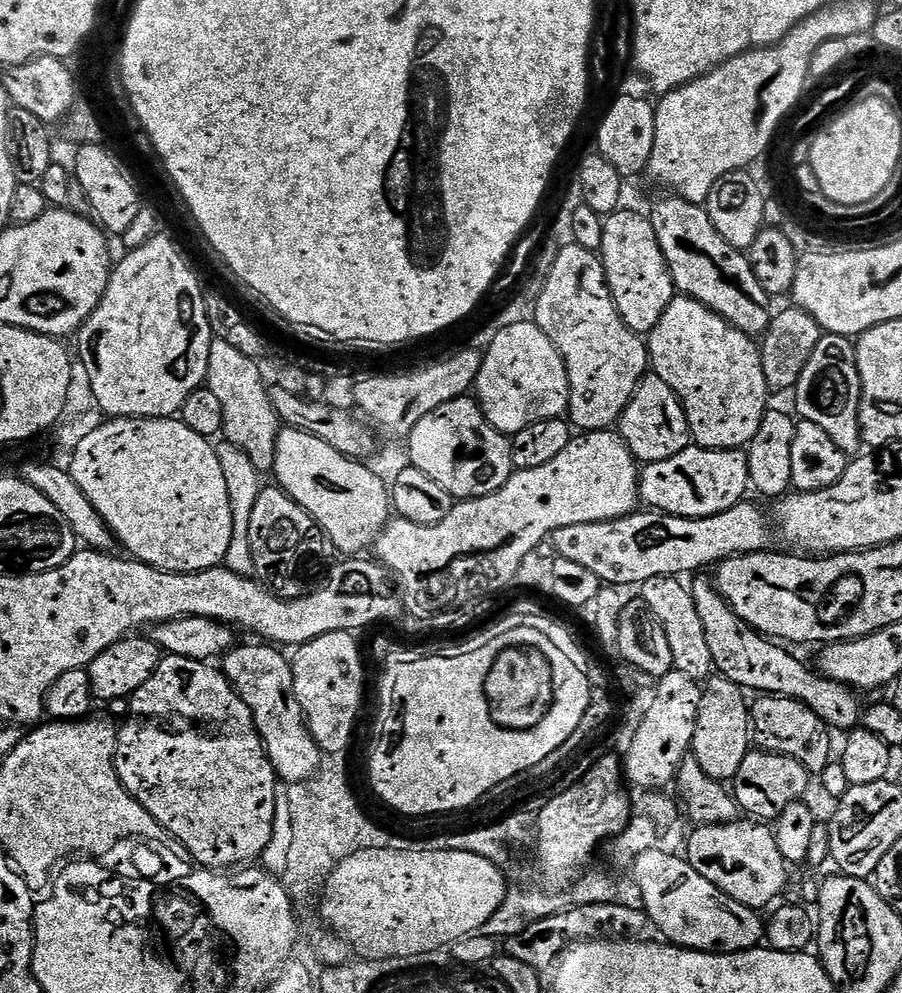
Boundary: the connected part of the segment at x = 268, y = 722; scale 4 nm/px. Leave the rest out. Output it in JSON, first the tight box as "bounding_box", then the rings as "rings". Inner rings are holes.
{"bounding_box":[222,642,322,785],"rings":[[[255,642],[256,644],[244,644],[233,647],[222,660],[222,671],[236,689],[237,694],[246,702],[246,706],[252,711],[252,717],[256,723],[256,728],[260,732],[260,741],[264,743],[264,748],[268,751],[270,762],[274,766],[277,777],[285,785],[297,784],[303,780],[308,780],[316,775],[322,767],[322,753],[312,737],[312,731],[308,728],[308,723],[304,721],[304,711],[294,694],[294,674],[289,657],[283,656],[279,647],[268,642]]]}

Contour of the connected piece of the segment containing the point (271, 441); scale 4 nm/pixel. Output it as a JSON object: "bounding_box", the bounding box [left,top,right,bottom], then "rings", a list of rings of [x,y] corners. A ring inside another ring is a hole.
{"bounding_box":[206,338,281,476],"rings":[[[223,338],[213,339],[211,344],[210,362],[208,363],[208,379],[206,386],[212,393],[217,395],[218,402],[222,405],[223,410],[223,437],[225,441],[238,446],[248,458],[252,460],[252,465],[256,468],[261,476],[271,475],[276,464],[276,442],[281,430],[281,423],[277,418],[276,411],[272,408],[271,395],[264,382],[261,365],[240,351],[235,350]]]}

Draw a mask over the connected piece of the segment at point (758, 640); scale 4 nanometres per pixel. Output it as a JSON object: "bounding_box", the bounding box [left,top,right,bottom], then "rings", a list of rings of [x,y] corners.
{"bounding_box":[690,579,861,730],"rings":[[[711,579],[691,581],[690,591],[694,604],[698,606],[698,616],[702,618],[706,638],[710,642],[712,663],[717,673],[752,694],[788,696],[792,700],[801,700],[833,730],[852,730],[861,723],[860,700],[856,697],[859,695],[853,689],[819,671],[811,672],[794,653],[784,649],[787,647],[783,643],[773,642],[751,628],[728,605],[728,601]]]}

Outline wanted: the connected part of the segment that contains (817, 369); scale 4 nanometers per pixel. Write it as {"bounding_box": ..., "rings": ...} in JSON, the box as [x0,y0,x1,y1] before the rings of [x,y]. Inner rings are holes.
{"bounding_box":[794,334,862,454],"rings":[[[831,334],[821,335],[818,346],[814,346],[814,354],[810,354],[810,362],[806,362],[806,370],[802,370],[802,374],[798,378],[796,387],[794,389],[796,395],[796,408],[800,411],[798,414],[800,420],[809,420],[814,422],[814,426],[822,426],[822,430],[826,430],[826,434],[830,434],[830,438],[834,438],[834,442],[844,452],[849,454],[855,453],[856,447],[861,447],[862,441],[860,438],[860,375],[858,374],[858,366],[856,365],[856,349],[853,341],[847,336],[833,336]]]}

